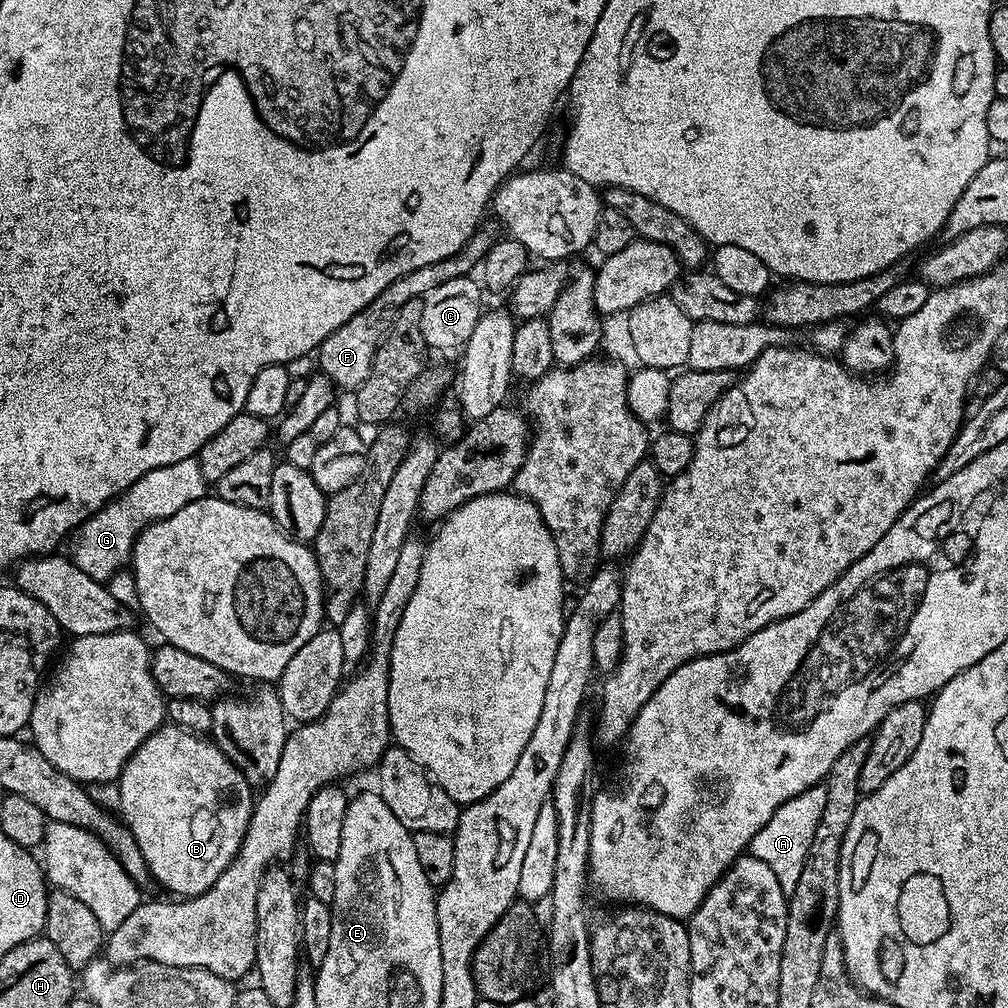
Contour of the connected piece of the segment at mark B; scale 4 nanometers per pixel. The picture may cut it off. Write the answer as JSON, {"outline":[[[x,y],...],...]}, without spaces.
{"outline":[[[168,722],[160,727],[157,732],[150,734],[150,738],[146,738],[146,742],[142,742],[142,746],[138,746],[138,750],[129,758],[122,770],[118,787],[120,787],[119,815],[134,834],[134,838],[142,850],[142,858],[146,858],[149,877],[153,881],[157,880],[162,887],[169,888],[172,891],[169,893],[180,898],[197,896],[206,890],[210,890],[210,886],[214,886],[214,882],[218,882],[218,874],[222,874],[222,870],[226,870],[232,859],[238,854],[238,850],[242,846],[242,838],[246,834],[248,823],[252,817],[254,792],[248,780],[236,769],[234,762],[230,762],[230,758],[226,758],[226,754],[222,754],[222,750],[217,744],[212,743],[211,739],[195,736],[193,732],[187,732],[185,728],[180,728],[177,724]]]}

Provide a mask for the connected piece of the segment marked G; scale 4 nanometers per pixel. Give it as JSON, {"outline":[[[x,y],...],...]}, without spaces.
{"outline":[[[195,456],[170,466],[158,466],[142,474],[142,478],[138,478],[138,482],[131,484],[121,496],[108,501],[80,525],[71,541],[70,559],[76,563],[78,570],[90,574],[90,578],[108,582],[123,564],[125,567],[131,561],[132,547],[136,545],[141,530],[156,520],[165,520],[170,518],[170,514],[178,514],[182,506],[200,500],[204,495],[206,485],[202,478],[202,466],[198,466]]]}

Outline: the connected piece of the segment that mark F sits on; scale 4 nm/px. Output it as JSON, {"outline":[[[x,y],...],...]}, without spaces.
{"outline":[[[481,226],[473,232],[472,237],[466,242],[466,246],[462,246],[462,250],[458,250],[458,254],[454,254],[450,258],[442,258],[438,262],[430,262],[430,266],[422,266],[418,270],[405,276],[399,276],[397,280],[390,282],[390,286],[386,286],[386,290],[382,290],[382,294],[378,294],[378,298],[374,298],[374,302],[370,302],[370,306],[358,310],[358,314],[354,314],[354,318],[350,318],[350,322],[342,322],[342,326],[338,326],[338,330],[334,330],[334,334],[330,334],[330,338],[323,340],[318,349],[319,371],[328,376],[337,389],[355,390],[360,388],[362,382],[366,382],[366,378],[370,378],[374,354],[384,340],[384,335],[390,330],[394,318],[398,318],[398,310],[402,310],[402,306],[406,306],[406,302],[410,302],[410,298],[423,298],[434,290],[438,290],[438,286],[443,286],[445,282],[454,282],[454,278],[462,278],[475,273],[481,260],[497,239],[497,233],[492,233],[487,226]]]}

